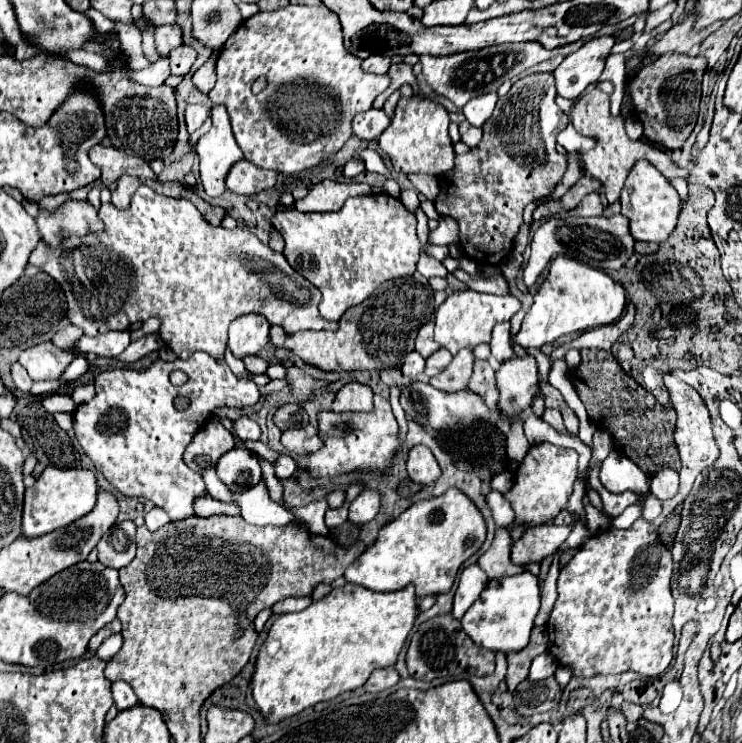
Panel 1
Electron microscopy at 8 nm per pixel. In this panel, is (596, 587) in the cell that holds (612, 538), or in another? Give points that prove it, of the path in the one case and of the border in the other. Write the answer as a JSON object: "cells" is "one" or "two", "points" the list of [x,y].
{"cells":"one","points":[[595,585]]}

